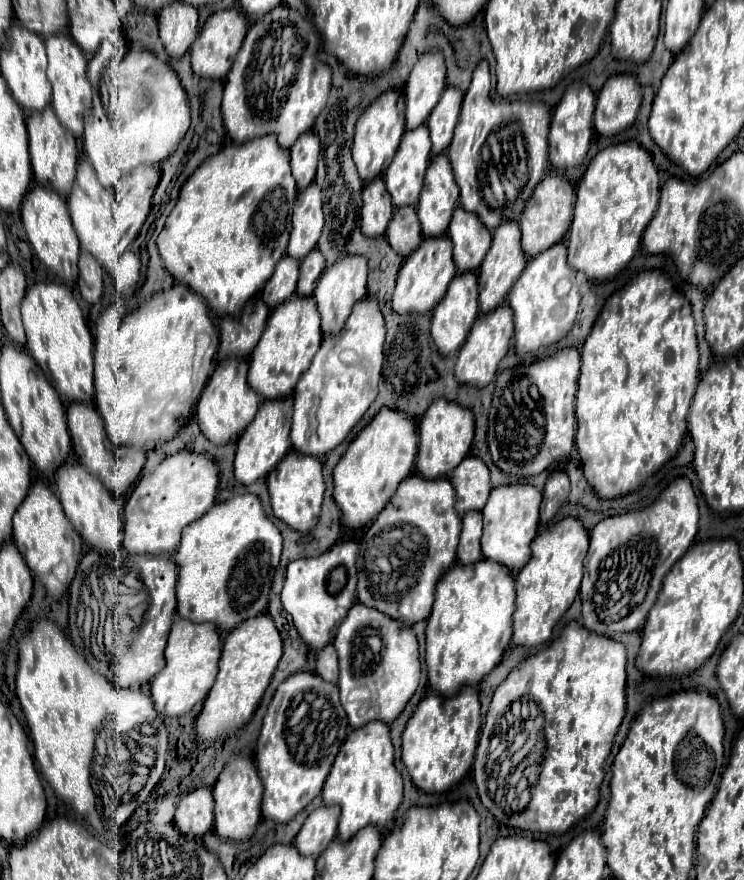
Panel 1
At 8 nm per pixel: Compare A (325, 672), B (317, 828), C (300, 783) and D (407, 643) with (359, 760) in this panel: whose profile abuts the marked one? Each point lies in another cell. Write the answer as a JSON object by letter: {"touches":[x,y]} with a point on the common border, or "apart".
{"A":"apart","B":{"touches":[339,815]},"C":{"touches":[334,760]},"D":{"touches":[371,721]}}

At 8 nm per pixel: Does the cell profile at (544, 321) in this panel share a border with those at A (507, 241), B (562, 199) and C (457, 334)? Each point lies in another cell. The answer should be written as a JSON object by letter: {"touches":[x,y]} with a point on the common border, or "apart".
{"A":{"touches":[516,280]},"B":{"touches":[545,249]},"C":"apart"}

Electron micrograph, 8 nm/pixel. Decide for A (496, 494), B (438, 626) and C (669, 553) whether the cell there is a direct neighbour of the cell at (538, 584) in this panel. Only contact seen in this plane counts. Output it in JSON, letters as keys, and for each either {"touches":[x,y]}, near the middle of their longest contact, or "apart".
{"A":{"touches":[530,555]},"B":{"touches":[514,609]},"C":{"touches":[583,562]}}

